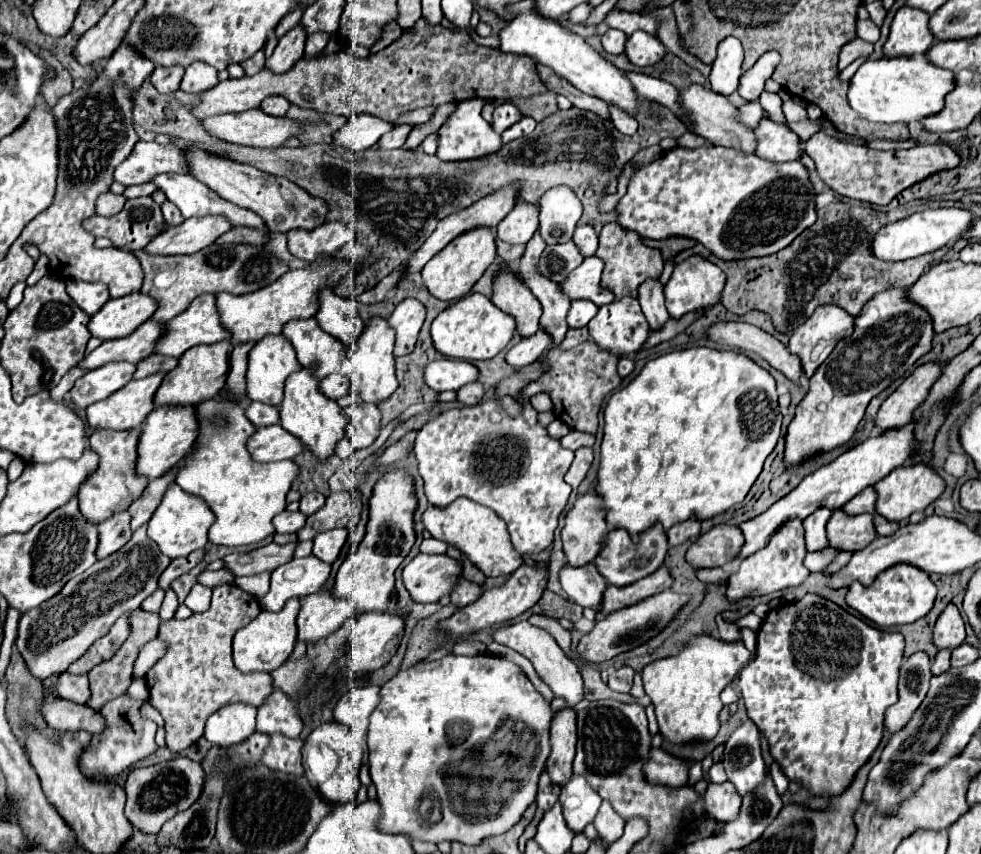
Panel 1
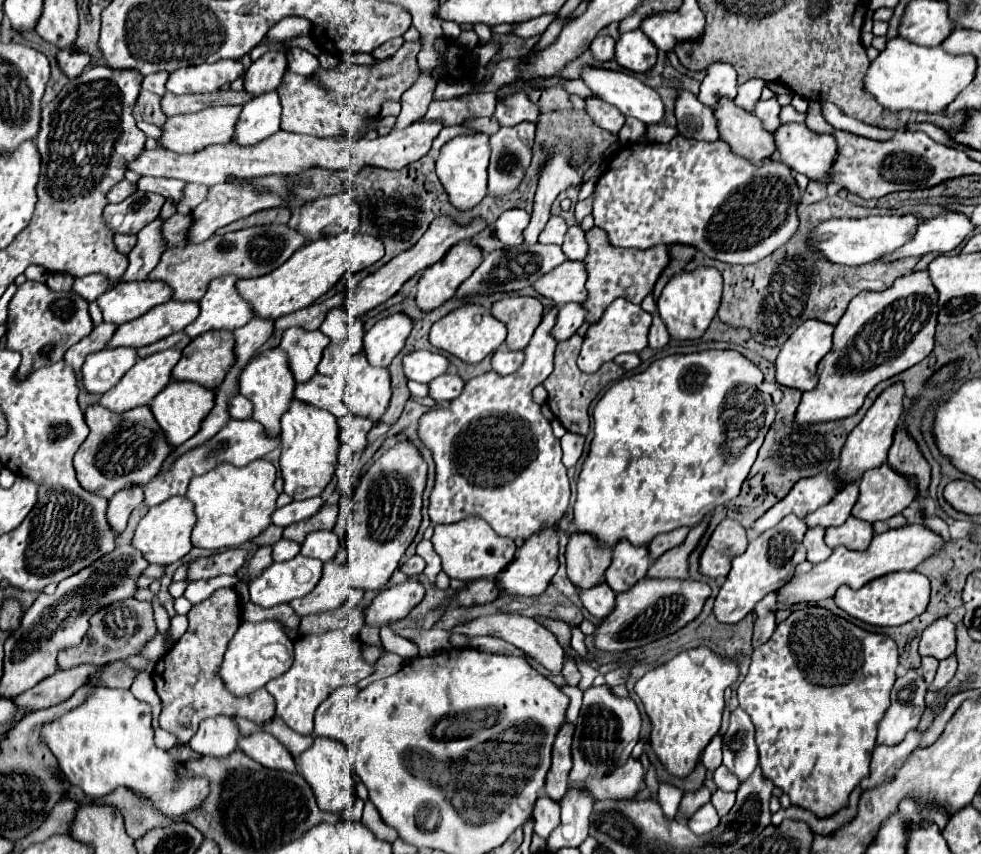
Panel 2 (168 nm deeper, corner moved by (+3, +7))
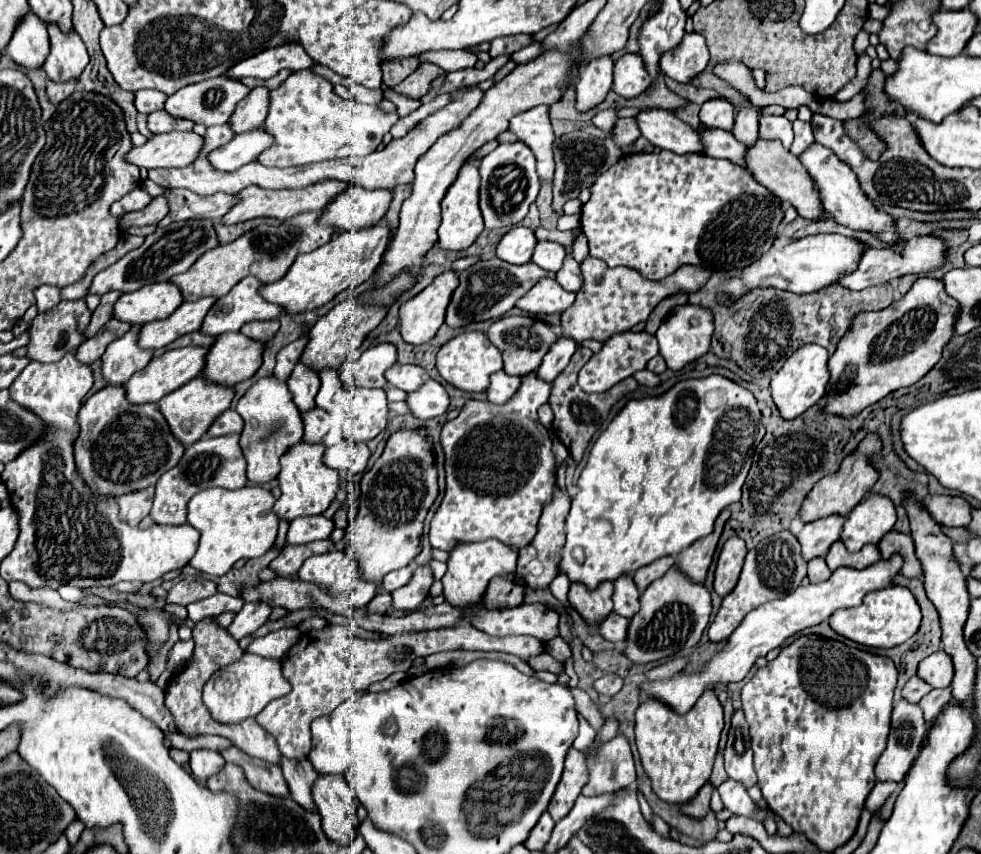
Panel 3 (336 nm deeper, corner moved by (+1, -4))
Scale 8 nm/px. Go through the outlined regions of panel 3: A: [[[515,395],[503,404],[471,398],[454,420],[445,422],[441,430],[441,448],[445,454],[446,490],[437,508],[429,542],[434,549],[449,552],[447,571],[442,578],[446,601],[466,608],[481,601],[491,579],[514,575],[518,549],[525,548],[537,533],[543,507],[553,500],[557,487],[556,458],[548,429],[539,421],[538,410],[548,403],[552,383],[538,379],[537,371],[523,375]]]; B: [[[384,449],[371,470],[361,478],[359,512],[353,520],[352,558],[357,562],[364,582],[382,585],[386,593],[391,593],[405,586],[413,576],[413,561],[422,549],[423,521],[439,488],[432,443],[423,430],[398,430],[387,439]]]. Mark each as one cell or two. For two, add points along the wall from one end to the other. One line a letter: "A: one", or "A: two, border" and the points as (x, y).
A: two, border (516, 550), (499, 539), (490, 537), (483, 541), (459, 543), (449, 552)
B: two, border (412, 564), (410, 563), (390, 571), (382, 579), (382, 584)

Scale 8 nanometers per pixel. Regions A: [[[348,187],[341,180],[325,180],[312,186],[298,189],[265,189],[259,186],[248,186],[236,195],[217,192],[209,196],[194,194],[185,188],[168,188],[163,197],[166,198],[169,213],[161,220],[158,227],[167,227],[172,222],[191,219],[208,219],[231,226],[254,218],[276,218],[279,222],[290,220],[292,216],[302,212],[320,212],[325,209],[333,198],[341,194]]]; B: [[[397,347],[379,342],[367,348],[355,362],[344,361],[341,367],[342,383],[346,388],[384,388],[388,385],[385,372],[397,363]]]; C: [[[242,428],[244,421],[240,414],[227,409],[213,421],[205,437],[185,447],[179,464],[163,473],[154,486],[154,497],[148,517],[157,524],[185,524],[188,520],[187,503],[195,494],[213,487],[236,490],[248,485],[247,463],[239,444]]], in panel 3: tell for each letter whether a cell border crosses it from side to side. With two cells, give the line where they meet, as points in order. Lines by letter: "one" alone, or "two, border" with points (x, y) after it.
A: two, border (236, 195), (235, 202), (217, 220)
B: one
C: two, border (239, 434), (223, 435), (207, 435)

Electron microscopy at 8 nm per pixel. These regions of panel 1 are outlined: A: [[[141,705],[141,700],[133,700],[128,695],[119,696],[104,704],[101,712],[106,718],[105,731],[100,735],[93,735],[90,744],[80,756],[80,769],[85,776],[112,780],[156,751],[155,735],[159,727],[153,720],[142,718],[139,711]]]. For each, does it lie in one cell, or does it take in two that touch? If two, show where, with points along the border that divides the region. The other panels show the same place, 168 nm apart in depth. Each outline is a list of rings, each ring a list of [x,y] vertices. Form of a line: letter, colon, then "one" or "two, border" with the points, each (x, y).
A: one

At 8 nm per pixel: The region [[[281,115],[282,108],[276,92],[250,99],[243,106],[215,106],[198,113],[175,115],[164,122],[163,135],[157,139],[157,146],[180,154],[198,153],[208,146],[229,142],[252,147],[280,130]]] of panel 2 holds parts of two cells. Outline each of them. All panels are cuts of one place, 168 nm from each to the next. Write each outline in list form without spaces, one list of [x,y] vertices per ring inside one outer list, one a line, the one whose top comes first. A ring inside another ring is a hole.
[[[276,92],[250,99],[243,104],[232,134],[232,143],[252,147],[280,130],[282,108]]]
[[[240,105],[215,106],[198,113],[175,115],[163,124],[163,135],[157,139],[159,148],[180,154],[198,153],[206,147],[232,142],[235,124],[239,117]]]

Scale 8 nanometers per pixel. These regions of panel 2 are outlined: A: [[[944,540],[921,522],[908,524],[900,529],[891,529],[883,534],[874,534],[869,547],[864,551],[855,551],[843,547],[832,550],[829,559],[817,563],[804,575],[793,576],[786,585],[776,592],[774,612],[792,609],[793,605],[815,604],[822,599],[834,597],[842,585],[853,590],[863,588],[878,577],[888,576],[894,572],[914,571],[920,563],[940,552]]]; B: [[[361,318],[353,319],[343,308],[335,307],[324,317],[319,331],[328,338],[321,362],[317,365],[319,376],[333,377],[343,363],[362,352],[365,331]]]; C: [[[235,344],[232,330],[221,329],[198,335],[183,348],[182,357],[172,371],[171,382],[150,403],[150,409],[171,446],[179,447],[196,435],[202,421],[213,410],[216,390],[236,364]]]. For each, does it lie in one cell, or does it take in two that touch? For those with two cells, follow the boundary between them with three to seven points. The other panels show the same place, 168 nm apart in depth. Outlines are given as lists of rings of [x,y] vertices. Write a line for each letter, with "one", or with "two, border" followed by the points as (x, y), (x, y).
A: one
B: one
C: two, border (172, 379), (192, 380), (215, 390)

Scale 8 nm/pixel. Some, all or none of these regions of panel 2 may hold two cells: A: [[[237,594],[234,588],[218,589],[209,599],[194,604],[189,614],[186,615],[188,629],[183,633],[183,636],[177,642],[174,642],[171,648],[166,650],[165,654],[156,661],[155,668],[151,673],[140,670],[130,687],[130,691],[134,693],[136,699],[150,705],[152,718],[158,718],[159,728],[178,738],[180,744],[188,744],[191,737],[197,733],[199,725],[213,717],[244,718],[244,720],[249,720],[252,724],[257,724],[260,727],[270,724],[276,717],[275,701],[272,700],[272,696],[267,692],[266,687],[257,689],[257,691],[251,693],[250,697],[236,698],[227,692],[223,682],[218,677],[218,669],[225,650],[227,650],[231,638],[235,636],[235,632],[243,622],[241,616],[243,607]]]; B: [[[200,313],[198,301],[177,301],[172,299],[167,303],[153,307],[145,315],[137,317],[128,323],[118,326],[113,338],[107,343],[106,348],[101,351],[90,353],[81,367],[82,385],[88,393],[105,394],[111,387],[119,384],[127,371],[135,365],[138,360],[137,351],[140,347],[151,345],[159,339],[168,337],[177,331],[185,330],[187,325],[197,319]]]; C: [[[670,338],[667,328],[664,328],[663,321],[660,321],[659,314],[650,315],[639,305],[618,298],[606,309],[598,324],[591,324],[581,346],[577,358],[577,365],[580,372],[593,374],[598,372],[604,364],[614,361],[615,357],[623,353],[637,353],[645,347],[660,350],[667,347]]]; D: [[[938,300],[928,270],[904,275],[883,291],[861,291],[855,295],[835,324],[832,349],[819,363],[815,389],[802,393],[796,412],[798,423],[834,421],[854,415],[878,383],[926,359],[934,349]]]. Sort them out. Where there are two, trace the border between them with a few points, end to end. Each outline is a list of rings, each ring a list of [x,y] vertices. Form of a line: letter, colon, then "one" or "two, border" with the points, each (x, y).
A: two, border (150, 673), (154, 691), (159, 697), (161, 704), (158, 717)
B: two, border (106, 348), (132, 346), (137, 350)
C: two, border (653, 316), (647, 333), (648, 345)
D: one

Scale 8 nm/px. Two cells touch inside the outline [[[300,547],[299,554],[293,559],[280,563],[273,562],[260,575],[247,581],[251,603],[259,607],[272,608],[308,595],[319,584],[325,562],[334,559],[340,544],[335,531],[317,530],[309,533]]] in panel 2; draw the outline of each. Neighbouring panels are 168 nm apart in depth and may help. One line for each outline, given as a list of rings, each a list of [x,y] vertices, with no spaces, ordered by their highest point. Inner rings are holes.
[[[317,530],[309,533],[300,547],[299,554],[303,557],[316,559],[325,564],[334,559],[340,544],[335,531]]]
[[[297,554],[291,560],[280,563],[271,563],[266,569],[253,580],[247,581],[249,587],[251,603],[259,607],[275,607],[282,604],[288,604],[293,599],[304,597],[311,593],[315,586],[321,580],[324,563],[319,560],[303,557]]]

